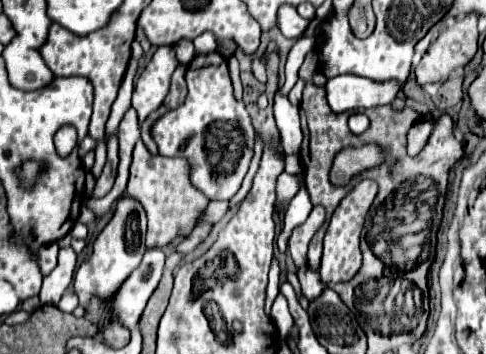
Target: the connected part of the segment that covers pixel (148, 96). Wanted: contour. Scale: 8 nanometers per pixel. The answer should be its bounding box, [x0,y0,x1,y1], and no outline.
[131,47,179,121]

